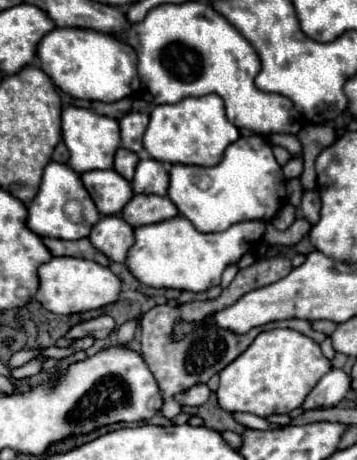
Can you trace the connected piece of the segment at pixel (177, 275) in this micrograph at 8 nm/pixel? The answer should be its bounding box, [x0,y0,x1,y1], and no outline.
[126,215,264,291]

